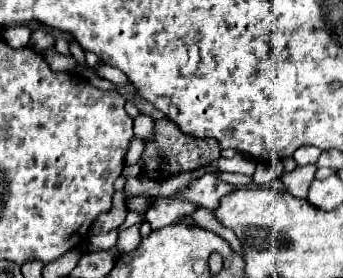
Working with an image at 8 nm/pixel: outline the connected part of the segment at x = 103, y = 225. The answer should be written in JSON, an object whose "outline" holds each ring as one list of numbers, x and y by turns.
{"outline":[[115,192,113,194,113,208,111,212,99,216,95,220,95,224,91,226,93,234,101,234,101,232,109,232,113,228,117,228,121,222,125,220,125,192]]}

